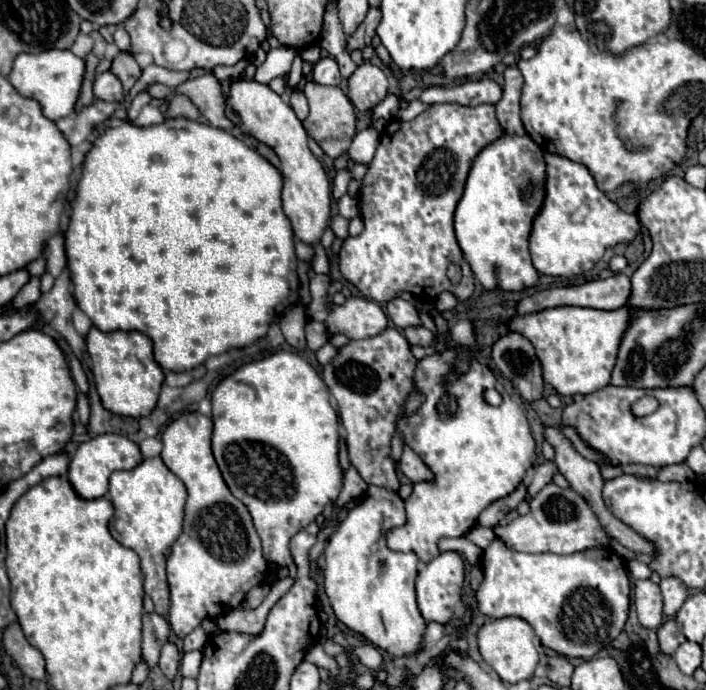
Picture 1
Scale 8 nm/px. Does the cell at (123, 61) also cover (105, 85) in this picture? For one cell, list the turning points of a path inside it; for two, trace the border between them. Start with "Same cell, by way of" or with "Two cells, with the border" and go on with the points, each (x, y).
Two cells, with the border (109, 71), (112, 72), (112, 74), (114, 74), (114, 76), (116, 76), (118, 80), (120, 80), (120, 82), (122, 83), (123, 93), (126, 96)

